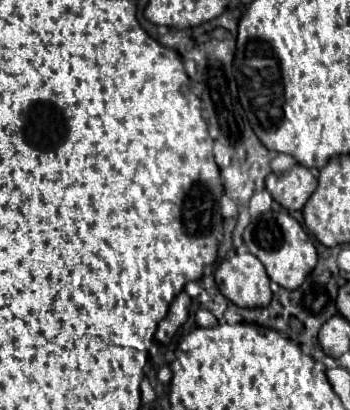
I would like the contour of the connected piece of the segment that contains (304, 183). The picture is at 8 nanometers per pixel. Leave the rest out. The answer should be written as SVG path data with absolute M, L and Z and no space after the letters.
M295 164L289 172L283 174L271 172L265 182L273 200L277 200L289 212L301 210L317 188L317 178L301 164Z

